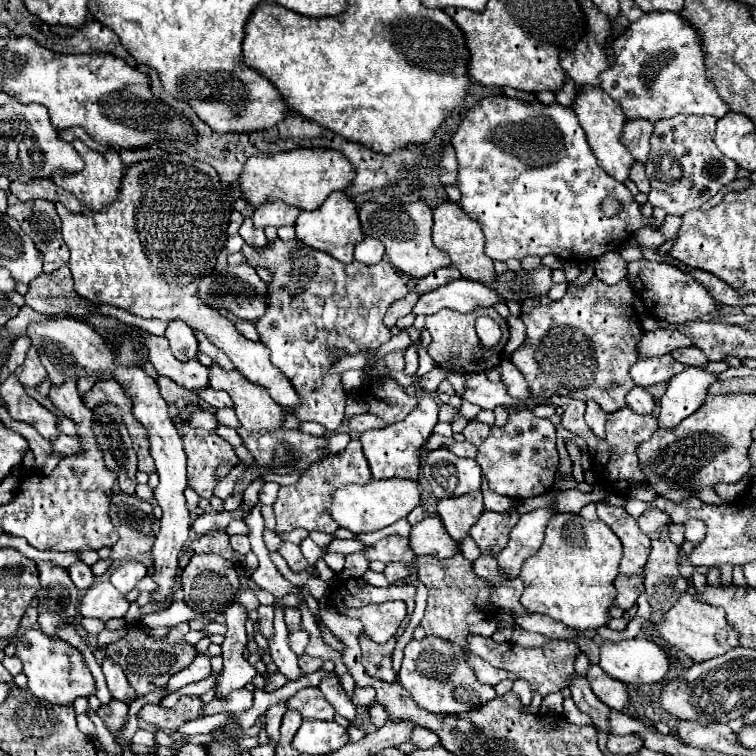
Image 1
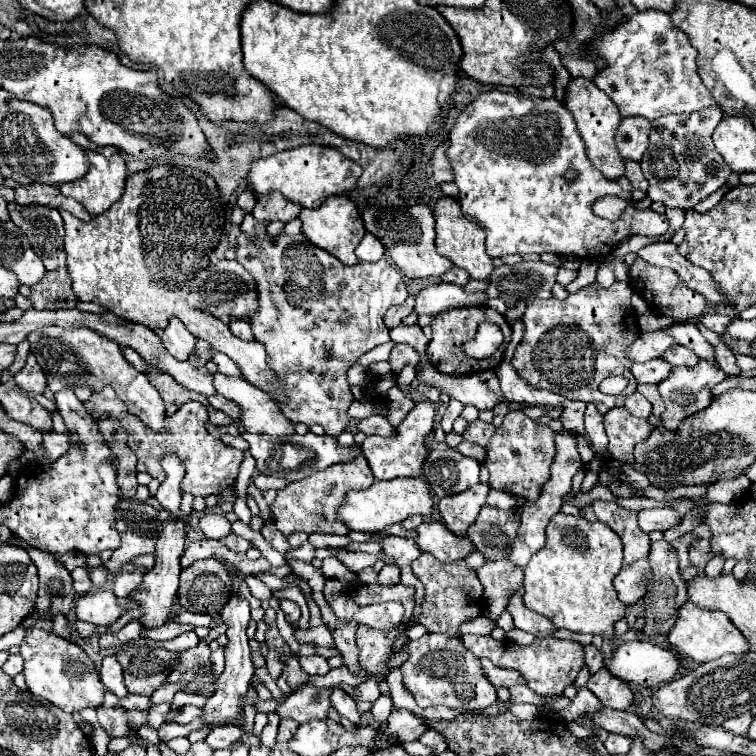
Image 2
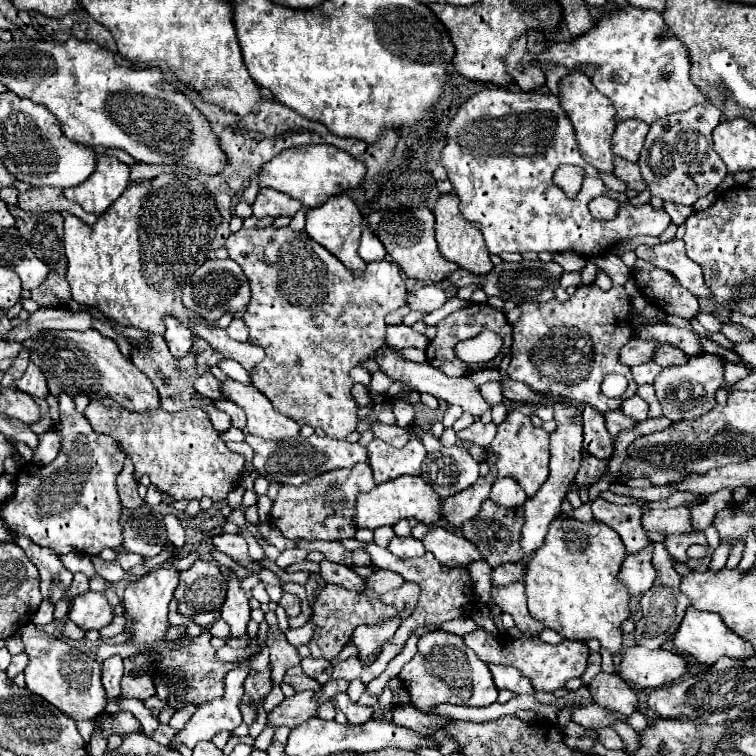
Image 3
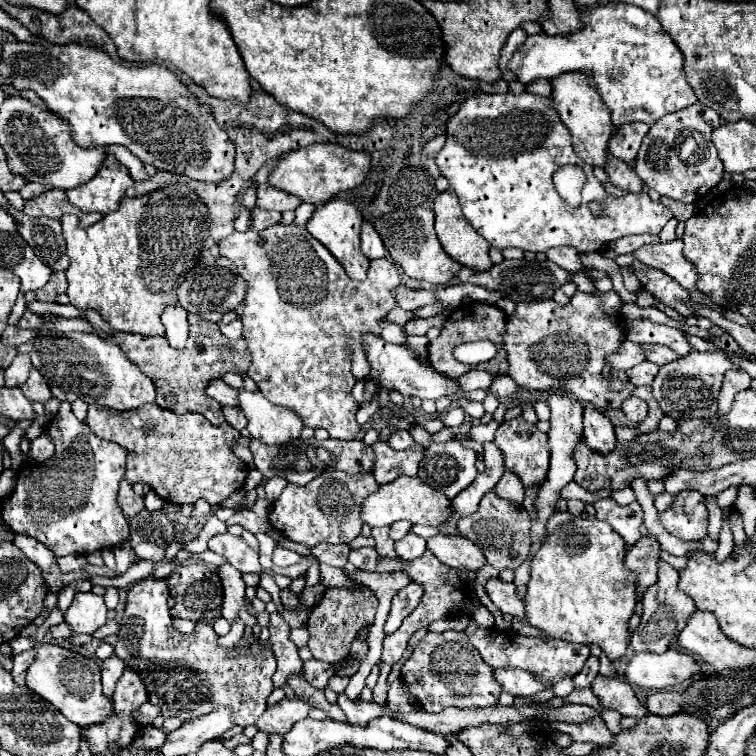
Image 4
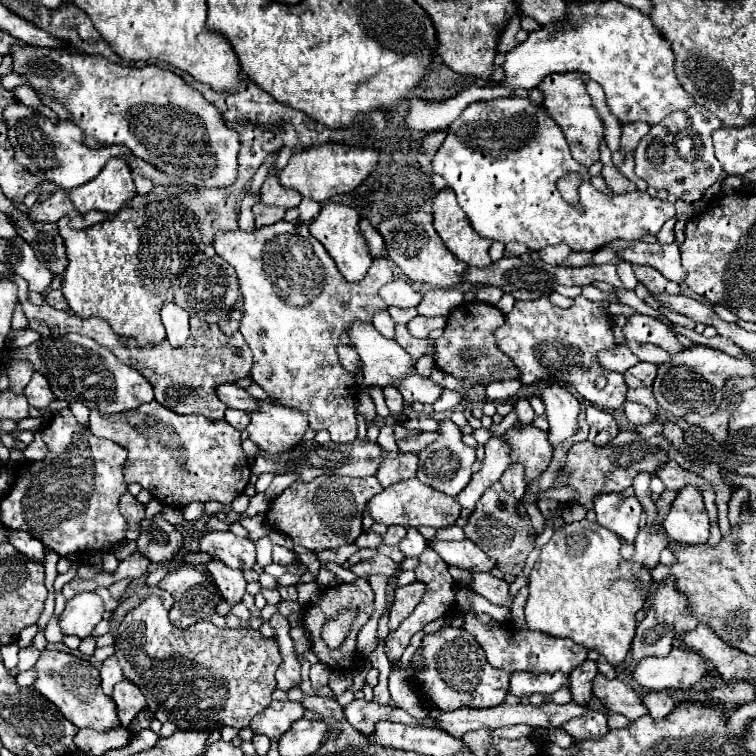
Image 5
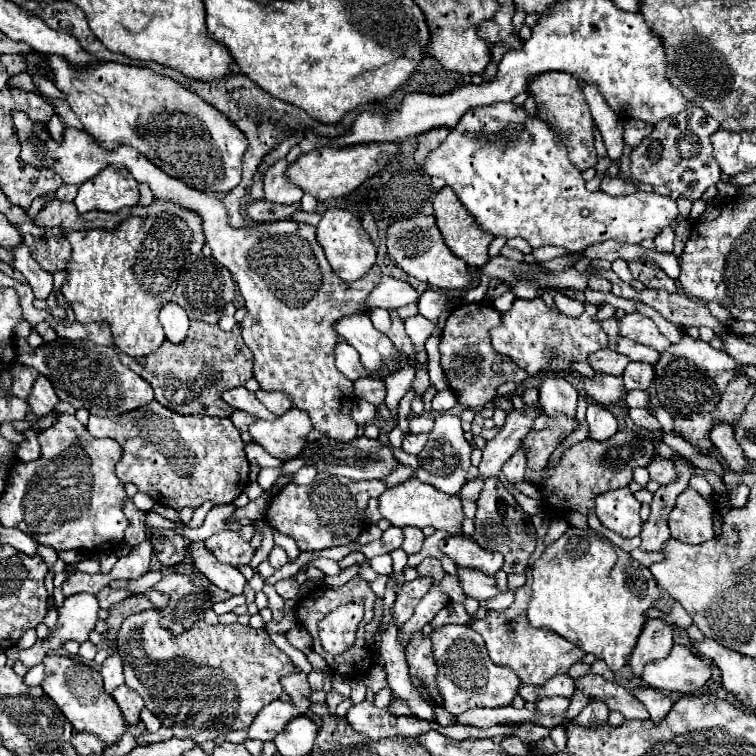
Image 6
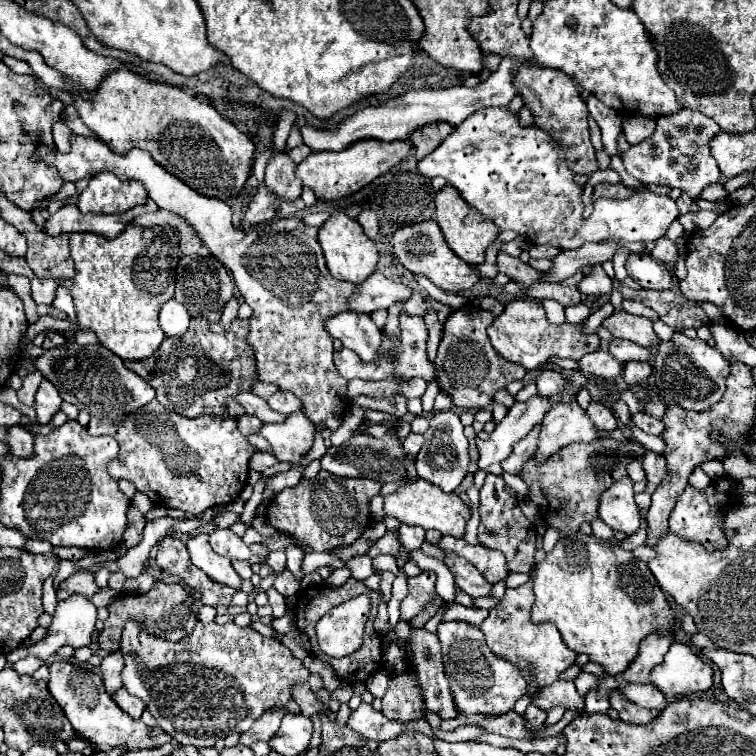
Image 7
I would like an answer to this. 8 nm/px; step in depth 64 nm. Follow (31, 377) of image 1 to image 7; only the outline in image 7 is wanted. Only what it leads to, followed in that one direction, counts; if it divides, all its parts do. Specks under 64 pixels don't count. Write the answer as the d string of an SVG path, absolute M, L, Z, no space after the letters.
M44 378L38 392L36 392L36 412L38 412L38 422L40 424L48 424L52 420L52 416L60 410L62 398L58 394L58 390Z

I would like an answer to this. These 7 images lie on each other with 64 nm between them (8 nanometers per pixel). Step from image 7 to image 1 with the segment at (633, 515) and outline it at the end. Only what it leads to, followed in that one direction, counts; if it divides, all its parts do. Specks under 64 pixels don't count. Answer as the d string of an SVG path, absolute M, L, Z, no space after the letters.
M598 502L596 512L598 512L598 518L614 530L614 534L620 538L624 546L620 572L622 574L638 572L648 560L650 538L644 532L640 532L636 520L624 508L616 508L606 502Z

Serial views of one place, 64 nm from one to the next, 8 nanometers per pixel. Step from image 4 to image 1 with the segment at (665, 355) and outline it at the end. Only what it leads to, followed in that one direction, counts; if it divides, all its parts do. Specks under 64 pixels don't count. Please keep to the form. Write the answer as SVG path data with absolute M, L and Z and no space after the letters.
M688 346L688 348L676 348L676 352L670 352L672 358L676 358L678 362L686 364L686 366L704 366L706 364L706 358L704 354L694 348L694 346Z

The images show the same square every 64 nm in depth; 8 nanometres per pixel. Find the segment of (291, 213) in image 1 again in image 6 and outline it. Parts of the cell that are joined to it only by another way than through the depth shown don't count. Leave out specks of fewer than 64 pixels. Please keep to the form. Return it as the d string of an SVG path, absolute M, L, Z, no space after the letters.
M286 158L276 160L264 174L264 198L278 204L294 204L302 198L302 188L292 184L286 176Z

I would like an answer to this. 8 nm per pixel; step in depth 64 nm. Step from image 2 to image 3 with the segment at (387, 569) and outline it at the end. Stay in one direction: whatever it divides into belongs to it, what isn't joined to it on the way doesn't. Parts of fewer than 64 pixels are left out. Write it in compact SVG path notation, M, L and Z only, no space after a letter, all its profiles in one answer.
M376 570L372 576L366 578L366 588L372 588L376 594L384 594L396 590L404 584L404 578L390 570Z

